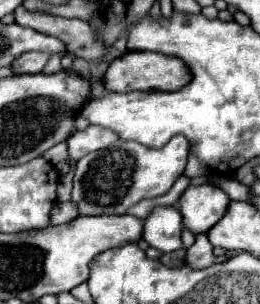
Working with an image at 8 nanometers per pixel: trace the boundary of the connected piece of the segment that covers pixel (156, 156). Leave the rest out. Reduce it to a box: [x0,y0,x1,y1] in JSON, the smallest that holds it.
[71,136,189,216]

